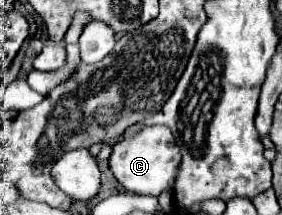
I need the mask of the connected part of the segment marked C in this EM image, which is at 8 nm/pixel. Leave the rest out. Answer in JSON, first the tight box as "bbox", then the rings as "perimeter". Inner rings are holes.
{"bbox":[110,127,180,197],"perimeter":[[[146,127],[136,137],[114,145],[110,155],[110,171],[128,193],[158,197],[164,191],[172,191],[180,161],[180,147],[176,145],[172,131],[168,127]]]}

